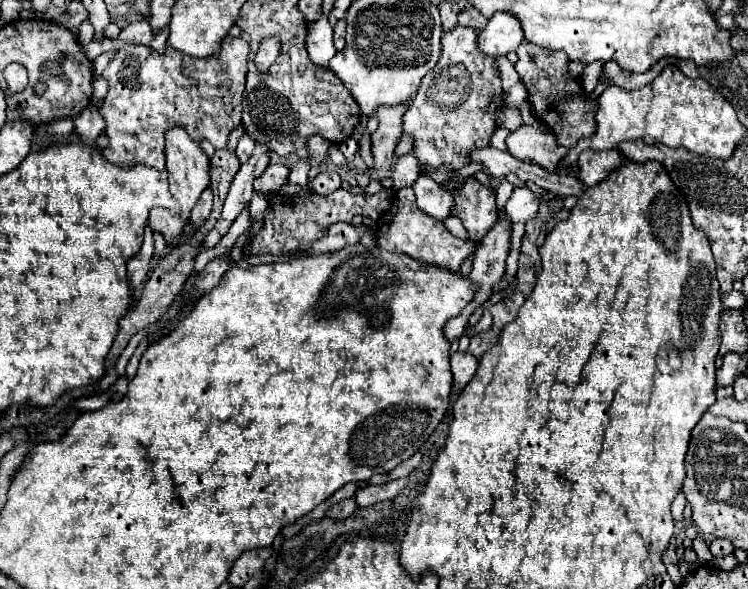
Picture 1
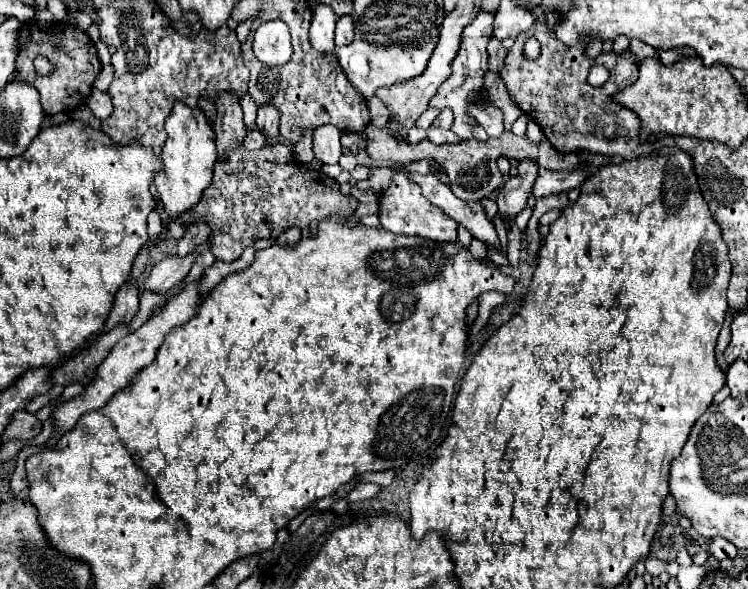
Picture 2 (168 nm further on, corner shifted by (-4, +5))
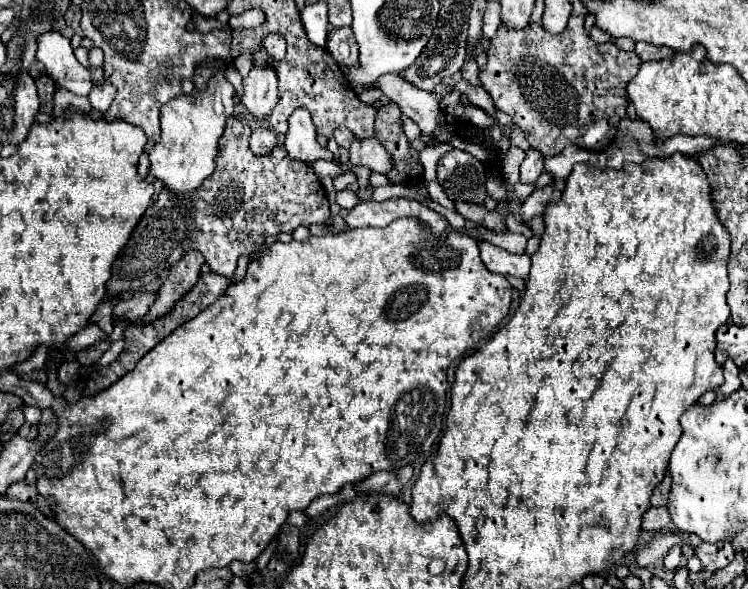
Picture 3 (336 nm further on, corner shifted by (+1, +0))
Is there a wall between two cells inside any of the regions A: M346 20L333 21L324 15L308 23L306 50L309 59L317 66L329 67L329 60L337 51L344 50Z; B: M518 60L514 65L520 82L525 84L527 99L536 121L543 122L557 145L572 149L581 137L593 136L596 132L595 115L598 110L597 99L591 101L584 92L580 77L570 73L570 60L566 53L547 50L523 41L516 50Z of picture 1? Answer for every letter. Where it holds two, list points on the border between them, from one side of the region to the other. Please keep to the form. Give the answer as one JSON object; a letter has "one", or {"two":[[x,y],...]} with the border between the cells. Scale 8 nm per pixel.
{"A":{"two":[[333,22],[331,25],[333,44],[338,50]]},"B":"one"}

